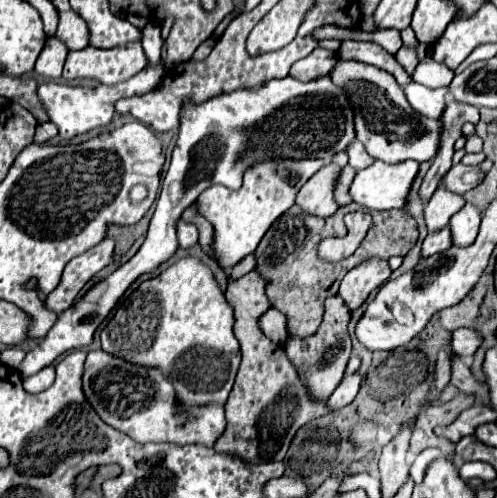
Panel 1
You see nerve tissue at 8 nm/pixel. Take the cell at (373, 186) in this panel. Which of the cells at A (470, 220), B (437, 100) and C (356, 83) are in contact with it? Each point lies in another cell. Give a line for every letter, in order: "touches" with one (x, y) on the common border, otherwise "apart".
A: apart
B: apart
C: touches (397, 162)

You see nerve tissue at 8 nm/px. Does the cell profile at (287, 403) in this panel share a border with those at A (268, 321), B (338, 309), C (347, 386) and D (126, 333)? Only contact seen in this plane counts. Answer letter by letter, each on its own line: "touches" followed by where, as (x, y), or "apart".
A: touches (264, 331)
B: touches (300, 377)
C: touches (328, 405)
D: touches (237, 341)

